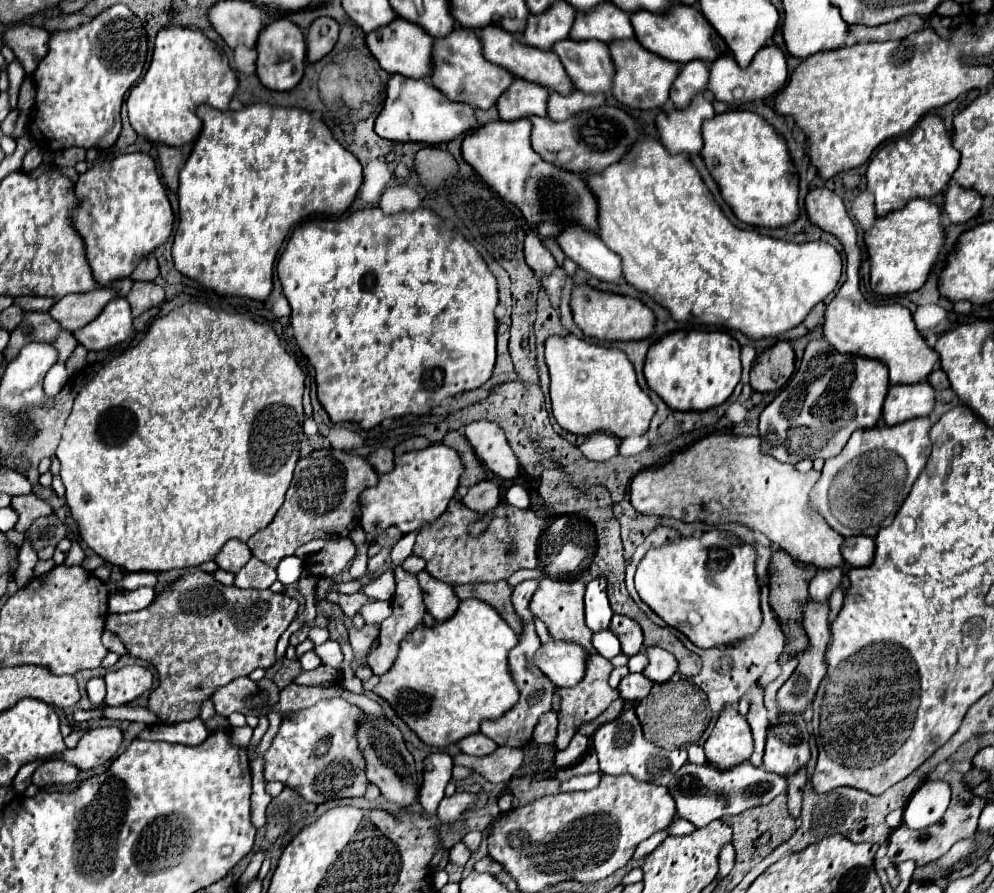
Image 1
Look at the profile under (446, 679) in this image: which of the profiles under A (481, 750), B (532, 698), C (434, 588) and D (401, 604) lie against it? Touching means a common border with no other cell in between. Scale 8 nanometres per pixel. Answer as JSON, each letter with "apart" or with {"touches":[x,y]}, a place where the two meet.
{"A":{"touches":[467,736]},"B":{"touches":[512,680]},"C":{"touches":[452,615]},"D":{"touches":[398,648]}}

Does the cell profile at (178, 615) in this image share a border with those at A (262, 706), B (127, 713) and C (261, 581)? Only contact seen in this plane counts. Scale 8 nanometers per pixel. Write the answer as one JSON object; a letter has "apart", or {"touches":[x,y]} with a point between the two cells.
{"A":{"touches":[227,684]},"B":{"touches":[153,714]},"C":{"touches":[251,588]}}

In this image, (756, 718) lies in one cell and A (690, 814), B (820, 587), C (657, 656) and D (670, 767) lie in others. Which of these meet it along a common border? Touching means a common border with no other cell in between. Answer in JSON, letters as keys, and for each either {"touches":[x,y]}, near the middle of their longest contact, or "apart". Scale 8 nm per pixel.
{"A":{"touches":[753,764]},"B":"apart","C":"apart","D":"apart"}

